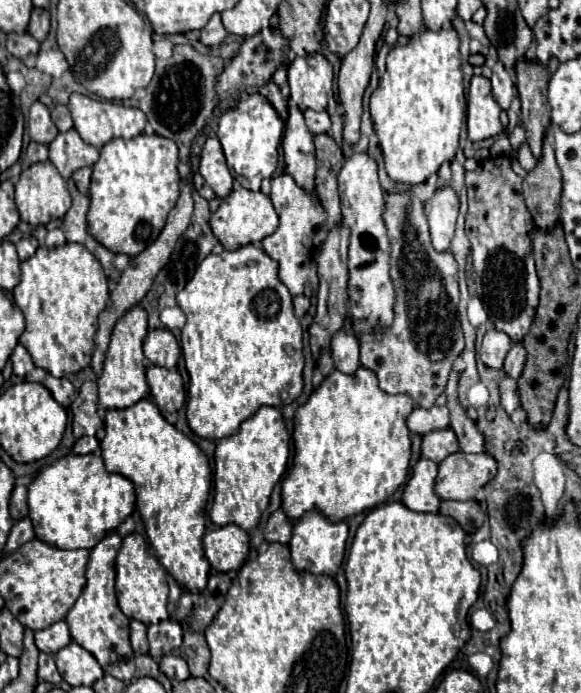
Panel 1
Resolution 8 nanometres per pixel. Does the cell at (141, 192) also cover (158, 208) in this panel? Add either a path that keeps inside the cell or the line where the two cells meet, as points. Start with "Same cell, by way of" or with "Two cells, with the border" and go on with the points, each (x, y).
Same cell, by way of (153, 197), (157, 208)

